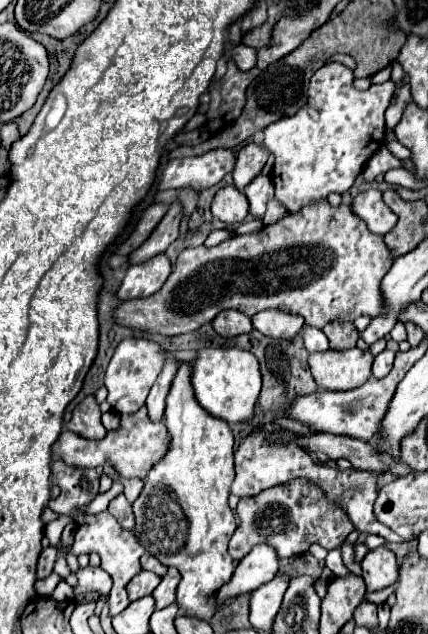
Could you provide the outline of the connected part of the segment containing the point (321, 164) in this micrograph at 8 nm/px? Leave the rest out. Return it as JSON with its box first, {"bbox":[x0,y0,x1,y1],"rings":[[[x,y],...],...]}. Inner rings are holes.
{"bbox":[264,63,412,211],"rings":[[[396,63],[392,65],[390,79],[396,83],[396,91],[392,81],[358,91],[352,85],[354,75],[346,65],[324,65],[310,79],[306,105],[296,115],[284,117],[264,129],[264,147],[276,157],[272,169],[276,175],[272,177],[276,199],[282,201],[288,211],[298,211],[298,207],[304,207],[310,199],[324,199],[332,191],[344,193],[354,185],[366,161],[384,145],[386,127],[394,129],[402,119],[404,109],[412,103],[410,87],[408,83],[402,83],[404,71]],[[392,93],[396,101],[390,105]]]}

